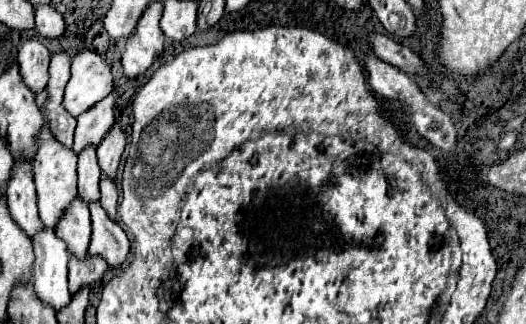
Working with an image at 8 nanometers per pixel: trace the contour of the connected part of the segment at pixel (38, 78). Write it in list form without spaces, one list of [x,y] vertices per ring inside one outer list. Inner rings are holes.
[[[29,37],[21,41],[17,61],[19,61],[21,77],[33,93],[43,89],[49,81],[49,73],[47,73],[49,55],[51,55],[49,49],[37,37]]]

